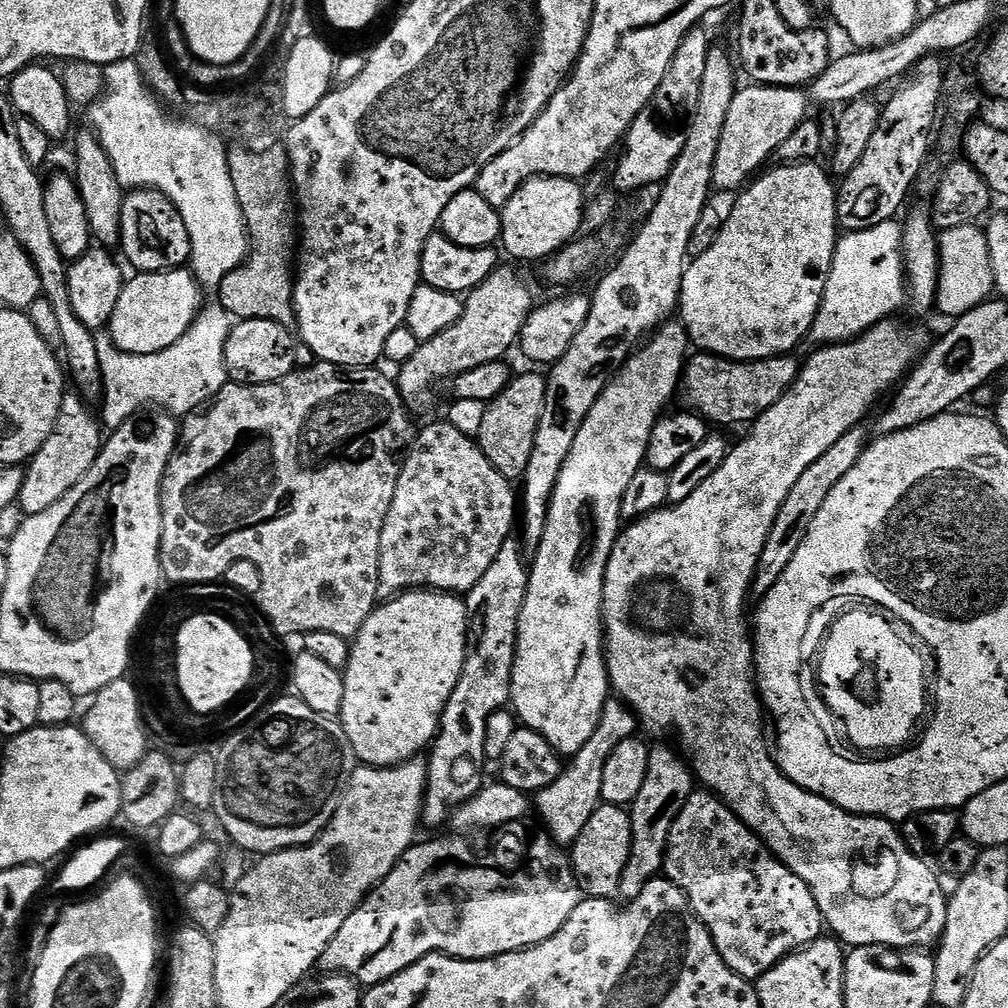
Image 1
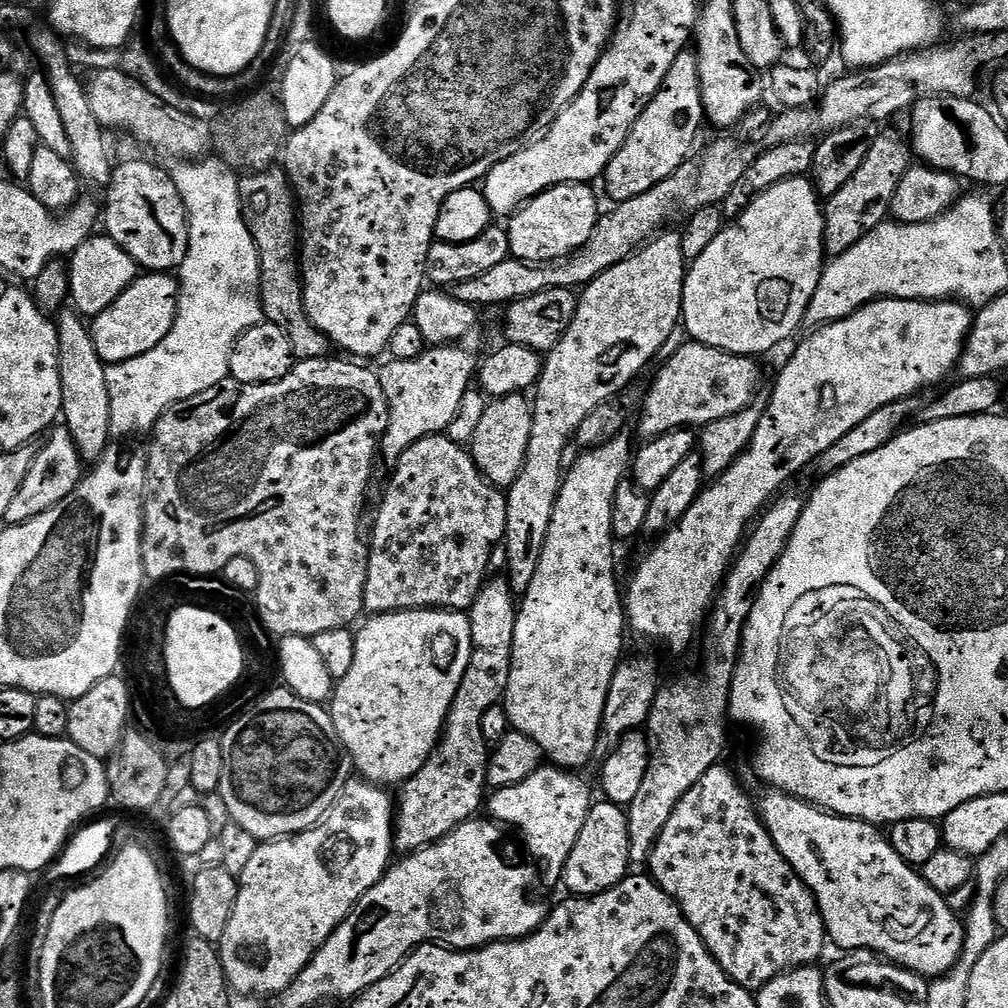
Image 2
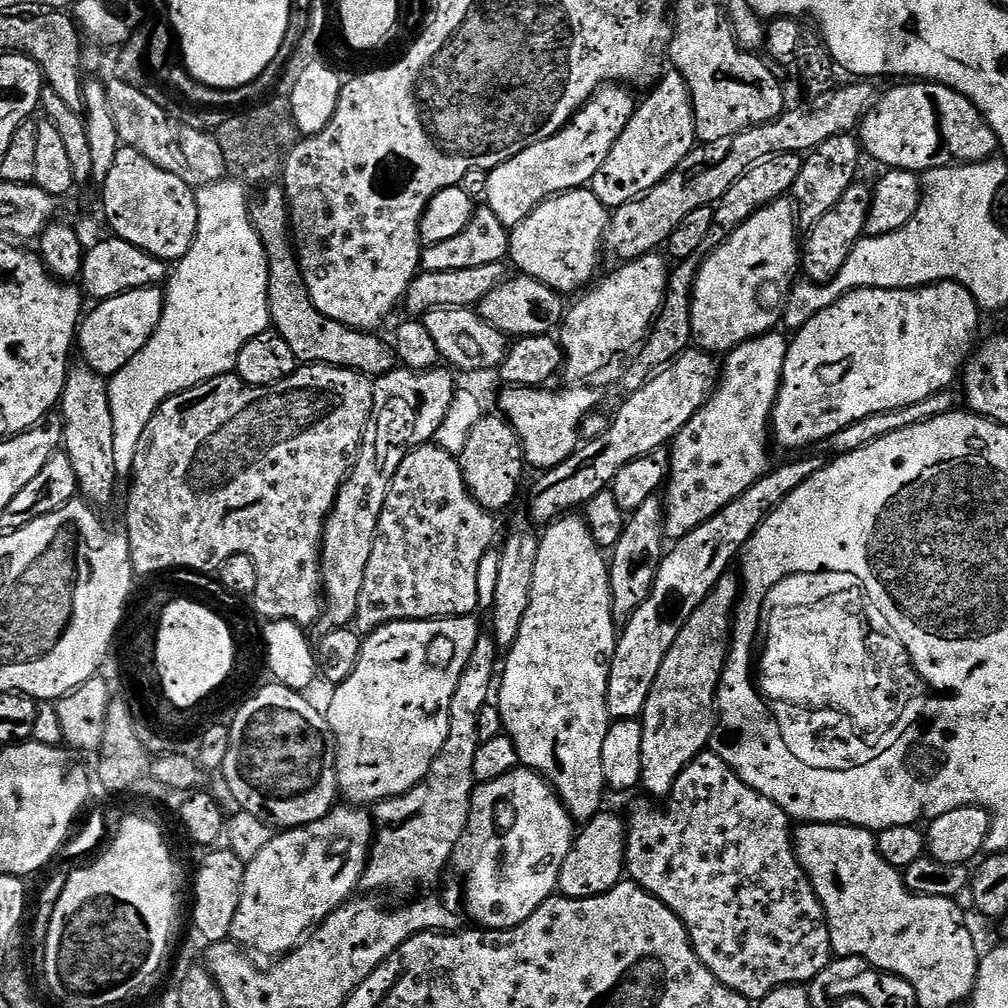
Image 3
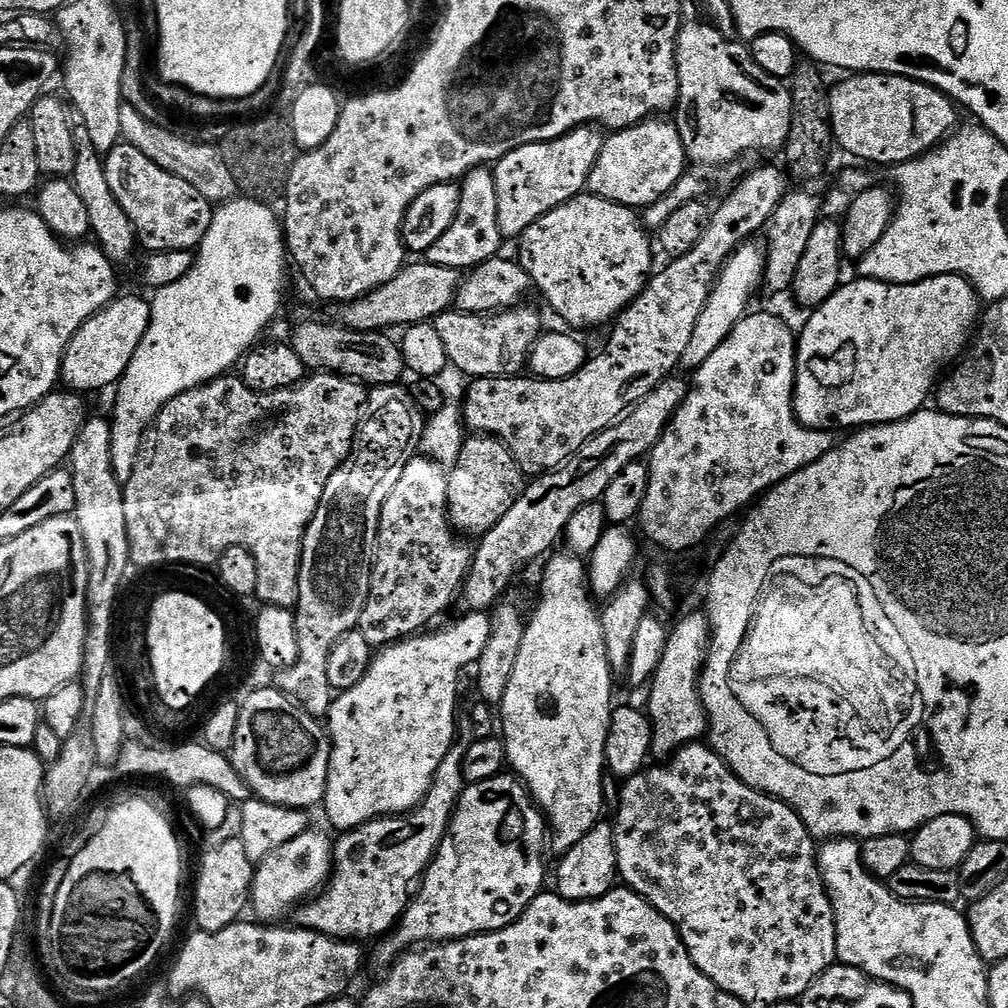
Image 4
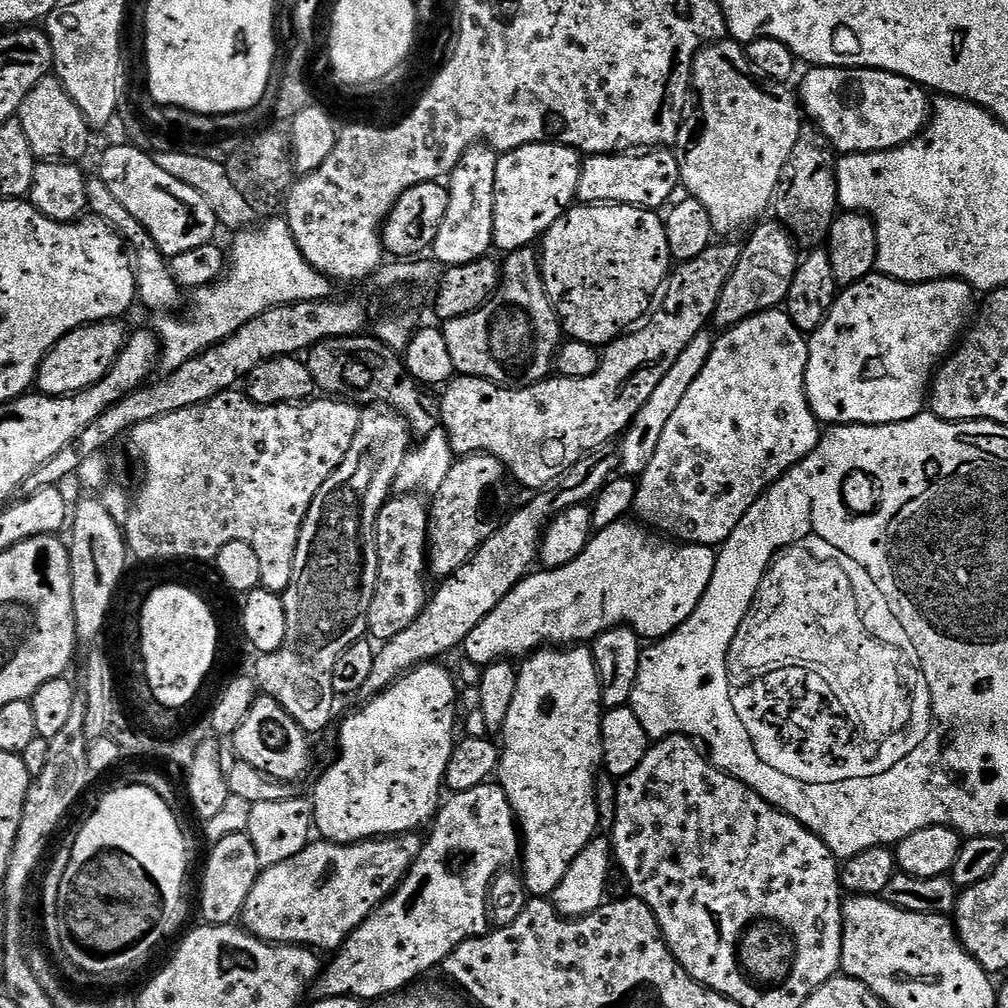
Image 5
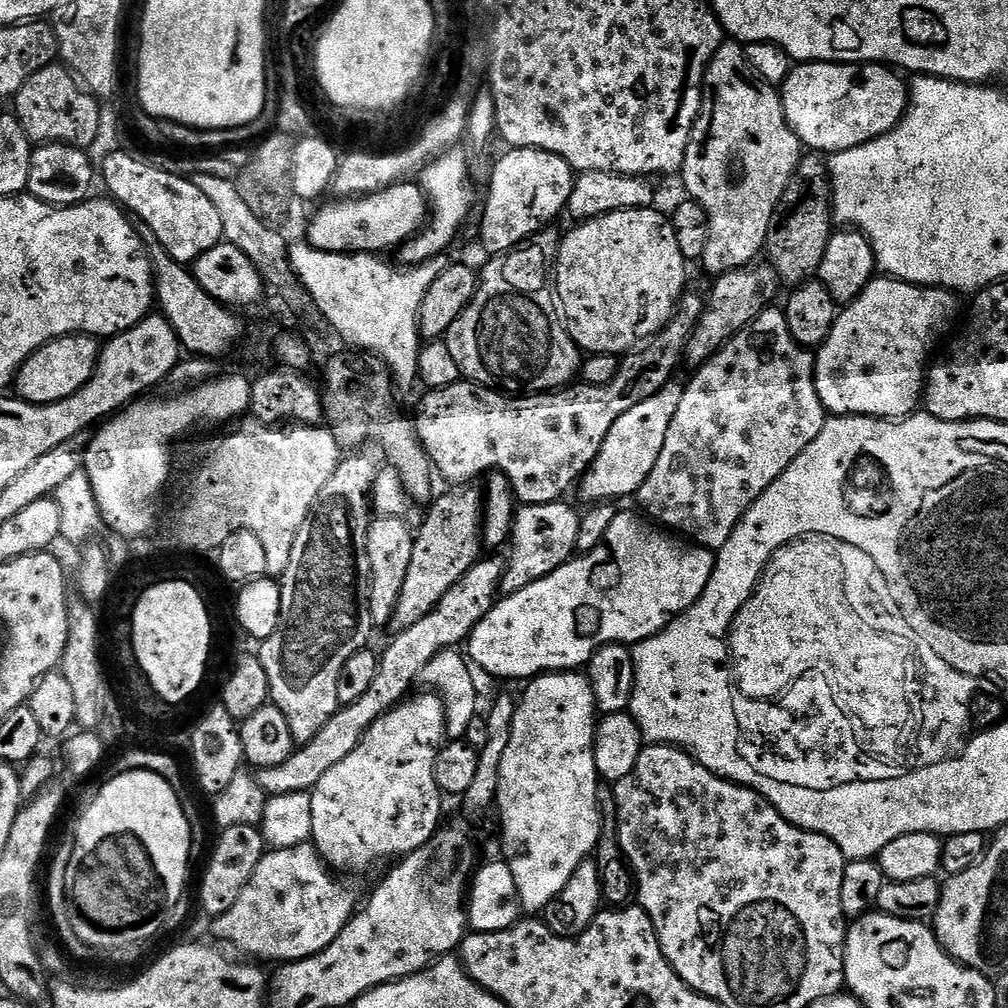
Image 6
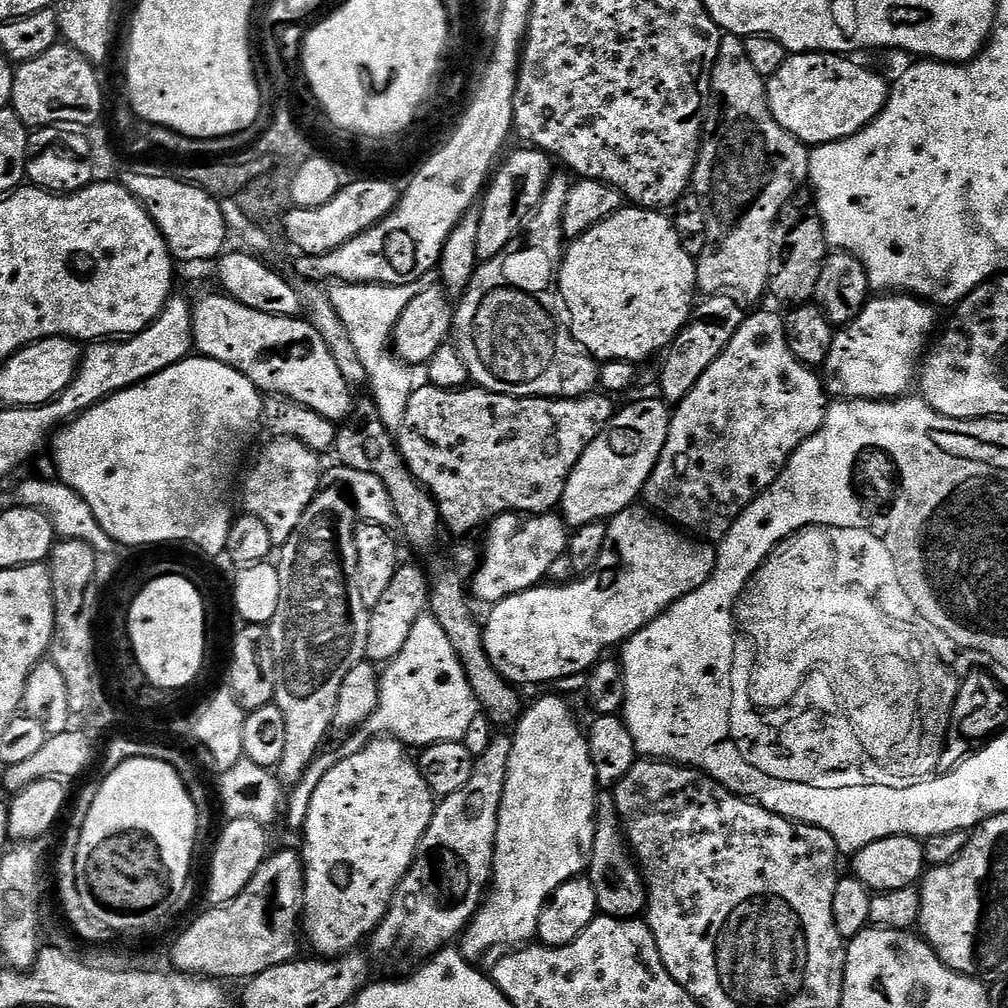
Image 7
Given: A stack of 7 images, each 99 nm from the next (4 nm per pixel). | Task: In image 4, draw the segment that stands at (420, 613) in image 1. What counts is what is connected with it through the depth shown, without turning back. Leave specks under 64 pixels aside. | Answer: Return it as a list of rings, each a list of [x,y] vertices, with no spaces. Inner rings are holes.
[[[469,611],[464,615],[468,616],[433,636],[417,634],[377,651],[366,678],[333,699],[326,717],[332,753],[322,811],[341,833],[381,816],[402,816],[426,798],[434,774],[438,766],[442,766],[442,758],[446,758],[457,739],[456,695],[460,692],[460,671],[467,664],[468,667],[475,665],[482,650],[486,650],[486,638],[490,634],[488,612]]]

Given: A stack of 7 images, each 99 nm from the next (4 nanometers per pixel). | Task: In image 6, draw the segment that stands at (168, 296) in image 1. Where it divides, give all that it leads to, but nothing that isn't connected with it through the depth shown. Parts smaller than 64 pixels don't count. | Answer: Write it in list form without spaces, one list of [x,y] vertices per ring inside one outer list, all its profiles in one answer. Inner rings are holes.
[[[83,334],[63,336],[50,341],[49,344],[43,344],[20,367],[14,381],[15,395],[28,404],[53,404],[62,398],[70,398],[70,394],[82,390],[82,386],[90,382],[101,347],[101,341],[97,337]]]

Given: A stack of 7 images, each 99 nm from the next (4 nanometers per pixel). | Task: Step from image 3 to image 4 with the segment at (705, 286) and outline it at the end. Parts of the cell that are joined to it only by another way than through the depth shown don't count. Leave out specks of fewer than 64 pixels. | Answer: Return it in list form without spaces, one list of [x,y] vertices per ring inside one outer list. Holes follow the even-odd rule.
[[[752,242],[741,244],[738,251],[729,258],[728,263],[720,271],[720,275],[716,277],[716,284],[712,288],[710,298],[698,318],[698,326],[694,326],[690,346],[686,346],[680,359],[685,369],[687,367],[688,370],[700,368],[702,362],[706,362],[706,358],[710,358],[710,354],[714,354],[714,350],[722,346],[722,342],[731,334],[737,322],[749,315],[748,303],[756,292],[756,284],[758,288],[761,283],[765,257],[765,253],[761,249],[759,252],[754,245],[755,243]]]

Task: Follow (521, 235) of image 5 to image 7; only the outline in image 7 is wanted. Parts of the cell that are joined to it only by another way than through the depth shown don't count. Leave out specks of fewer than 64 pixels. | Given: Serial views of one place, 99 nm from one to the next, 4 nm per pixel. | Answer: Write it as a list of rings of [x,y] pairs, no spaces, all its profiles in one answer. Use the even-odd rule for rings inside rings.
[[[524,146],[521,149],[521,152],[514,153],[508,161],[505,159],[495,169],[479,205],[478,254],[481,261],[492,260],[495,256],[499,256],[507,249],[508,243],[524,230],[525,224],[532,219],[533,212],[542,202],[548,177],[553,175],[553,161],[547,152],[531,146]]]

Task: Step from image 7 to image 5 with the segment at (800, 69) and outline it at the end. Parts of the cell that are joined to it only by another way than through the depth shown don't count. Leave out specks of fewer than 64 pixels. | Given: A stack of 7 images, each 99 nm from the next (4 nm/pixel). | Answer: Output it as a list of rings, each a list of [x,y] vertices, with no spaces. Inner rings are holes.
[[[821,68],[807,69],[798,88],[798,100],[807,119],[819,128],[833,149],[840,154],[854,152],[885,152],[910,142],[924,129],[930,119],[930,96],[919,84],[893,72],[877,68]]]

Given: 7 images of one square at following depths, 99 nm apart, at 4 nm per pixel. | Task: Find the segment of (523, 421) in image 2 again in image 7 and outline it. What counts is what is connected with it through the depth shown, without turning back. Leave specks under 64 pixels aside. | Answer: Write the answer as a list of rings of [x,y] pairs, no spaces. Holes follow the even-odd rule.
[[[401,563],[397,568],[390,587],[382,594],[378,606],[370,609],[370,631],[366,634],[365,657],[377,666],[383,666],[402,654],[402,646],[406,646],[406,638],[410,638],[410,630],[414,630],[414,622],[429,611],[428,593],[430,576],[416,564]]]

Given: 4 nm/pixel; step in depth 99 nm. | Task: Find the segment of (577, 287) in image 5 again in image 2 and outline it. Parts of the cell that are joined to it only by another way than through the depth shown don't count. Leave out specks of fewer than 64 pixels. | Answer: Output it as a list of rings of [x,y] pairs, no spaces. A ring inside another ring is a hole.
[[[591,183],[559,184],[513,212],[506,224],[511,255],[527,264],[545,264],[548,260],[561,261],[581,248],[594,234],[594,226],[602,215],[592,188]]]

